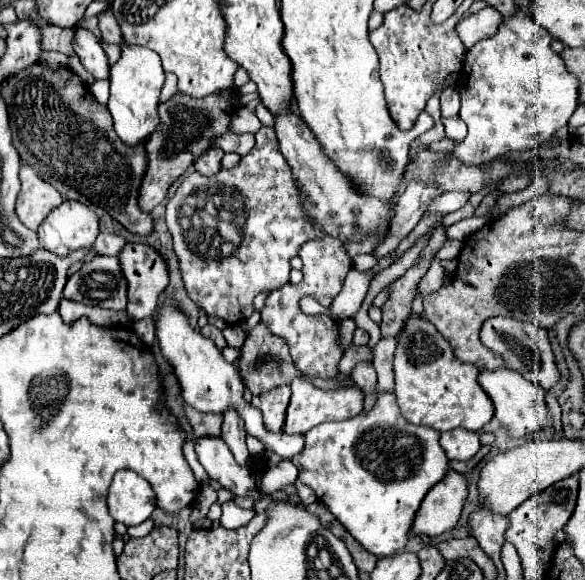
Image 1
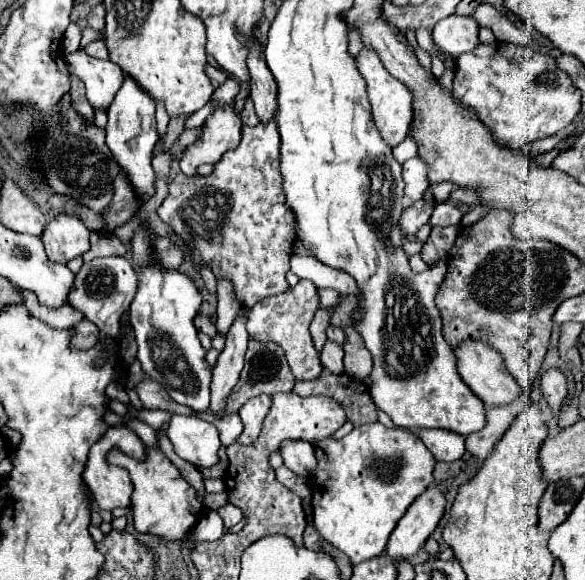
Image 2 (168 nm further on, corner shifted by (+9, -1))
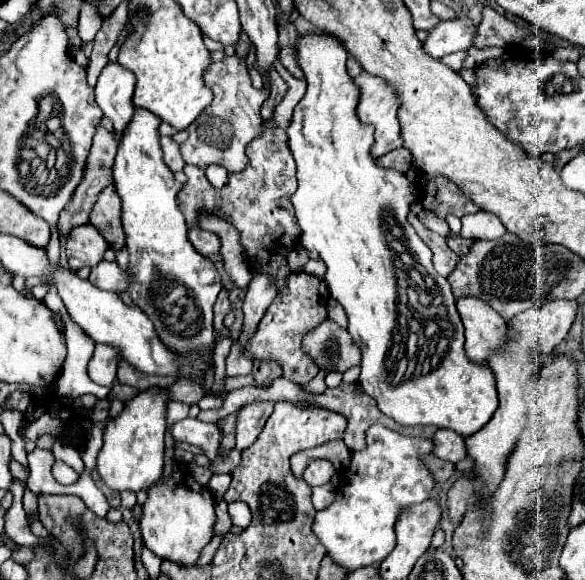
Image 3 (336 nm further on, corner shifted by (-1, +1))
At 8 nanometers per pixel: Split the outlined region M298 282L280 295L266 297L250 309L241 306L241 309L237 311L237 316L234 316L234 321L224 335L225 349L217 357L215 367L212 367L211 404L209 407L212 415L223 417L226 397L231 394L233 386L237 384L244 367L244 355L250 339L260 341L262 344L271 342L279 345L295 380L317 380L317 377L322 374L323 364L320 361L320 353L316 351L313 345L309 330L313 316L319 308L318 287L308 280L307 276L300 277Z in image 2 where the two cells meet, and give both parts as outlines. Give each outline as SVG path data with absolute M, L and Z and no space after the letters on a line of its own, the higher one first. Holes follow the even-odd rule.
M307 276L300 277L298 282L280 295L266 297L266 299L253 305L248 310L246 328L250 339L260 341L262 344L271 342L279 345L295 380L312 381L317 380L317 377L323 371L320 353L316 351L313 345L309 330L313 316L315 316L315 312L319 308L320 297L318 287L308 280Z
M241 306L237 311L237 316L234 316L234 321L224 335L225 349L217 357L215 367L212 367L209 411L217 417L223 417L226 397L231 394L244 367L244 355L250 340L246 328L248 310Z

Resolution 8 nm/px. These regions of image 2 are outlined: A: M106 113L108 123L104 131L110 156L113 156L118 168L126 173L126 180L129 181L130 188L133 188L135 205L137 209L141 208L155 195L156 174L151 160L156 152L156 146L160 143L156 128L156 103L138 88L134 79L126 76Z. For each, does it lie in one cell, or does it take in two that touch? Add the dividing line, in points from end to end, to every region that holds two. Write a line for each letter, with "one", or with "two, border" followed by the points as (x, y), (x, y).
A: one

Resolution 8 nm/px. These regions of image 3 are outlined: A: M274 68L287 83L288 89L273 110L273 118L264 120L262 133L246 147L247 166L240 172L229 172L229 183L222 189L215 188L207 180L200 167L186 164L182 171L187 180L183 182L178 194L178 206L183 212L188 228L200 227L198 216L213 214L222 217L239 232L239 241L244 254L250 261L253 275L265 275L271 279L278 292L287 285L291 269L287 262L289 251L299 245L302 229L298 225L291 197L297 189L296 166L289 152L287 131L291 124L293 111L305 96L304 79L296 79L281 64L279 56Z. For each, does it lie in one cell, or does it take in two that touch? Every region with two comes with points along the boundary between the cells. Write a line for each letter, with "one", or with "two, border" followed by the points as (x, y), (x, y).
A: one

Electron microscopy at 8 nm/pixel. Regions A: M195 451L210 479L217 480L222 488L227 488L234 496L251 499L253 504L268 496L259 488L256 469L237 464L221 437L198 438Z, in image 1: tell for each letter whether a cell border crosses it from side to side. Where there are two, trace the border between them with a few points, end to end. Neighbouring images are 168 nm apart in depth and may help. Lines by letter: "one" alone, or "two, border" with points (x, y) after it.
A: one

